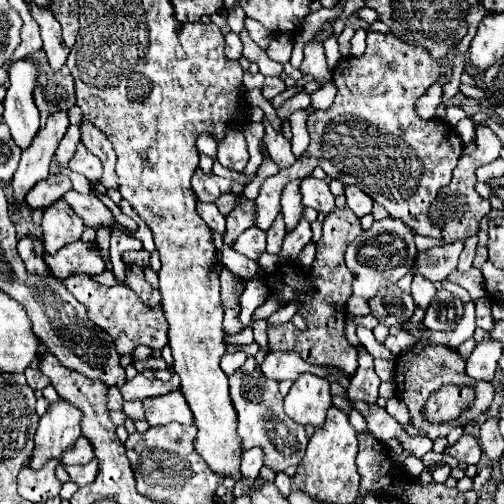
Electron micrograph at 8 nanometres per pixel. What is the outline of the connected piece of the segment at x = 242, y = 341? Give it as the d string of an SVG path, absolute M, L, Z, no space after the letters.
M247 327L239 334L232 336L225 335L224 342L227 346L231 344L249 345L254 341L252 331L253 331L252 327Z

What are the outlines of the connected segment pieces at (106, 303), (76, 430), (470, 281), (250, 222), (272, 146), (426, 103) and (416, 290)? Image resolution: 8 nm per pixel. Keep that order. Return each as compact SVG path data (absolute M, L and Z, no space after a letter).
M86 274L66 278L64 286L76 296L78 302L86 306L90 320L114 338L120 354L132 352L136 346L142 346L142 344L158 350L168 342L168 336L166 336L168 324L166 324L162 308L150 308L140 298L136 298L136 294L128 286L120 286L120 284L100 286L92 280L92 276L86 276Z
M62 398L50 404L38 424L32 468L42 468L46 460L60 458L62 452L80 438L80 418L82 410Z
M476 268L468 270L468 272L458 272L454 270L450 276L448 276L450 282L456 282L460 284L462 288L466 288L470 292L470 298L472 302L486 296L486 290L484 290L484 280L482 280L482 272L478 272Z
M246 200L236 204L236 208L226 216L224 244L232 246L232 242L236 242L236 238L250 226L254 226L254 202Z
M265 115L261 122L265 128L264 144L266 144L266 148L268 148L268 156L270 156L280 168L290 168L290 166L296 162L296 158L294 158L294 154L292 154L292 148L290 148L290 142L284 138L284 134L280 134L280 132L276 132L276 130L272 128Z
M432 84L428 88L428 92L424 92L418 100L416 100L416 114L424 120L434 116L434 110L440 104L440 96L442 96L442 86L440 84Z
M418 274L414 278L414 282L412 282L412 298L414 298L414 302L418 306L424 308L426 304L430 304L430 300L434 298L434 292L436 292L434 284L430 280L424 280L422 274Z

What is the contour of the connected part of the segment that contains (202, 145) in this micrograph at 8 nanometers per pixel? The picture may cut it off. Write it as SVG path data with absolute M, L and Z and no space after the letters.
M200 134L198 136L198 152L208 154L208 156L216 156L216 148L218 148L218 140L214 140L210 134Z

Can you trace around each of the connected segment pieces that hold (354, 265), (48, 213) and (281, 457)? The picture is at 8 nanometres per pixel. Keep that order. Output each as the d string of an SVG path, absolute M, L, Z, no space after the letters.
M388 216L380 222L374 222L372 228L364 230L354 242L350 242L346 250L346 266L354 274L354 294L370 300L370 296L376 296L378 288L396 284L406 272L414 268L416 252L414 234L400 218Z
M56 200L52 206L44 208L42 216L42 238L46 252L58 252L62 246L80 240L84 230L78 214L66 204L66 200Z
M248 358L230 376L230 398L238 412L238 436L242 438L242 446L246 450L260 446L264 450L264 464L276 472L286 470L288 466L296 466L304 458L308 444L306 432L300 424L294 424L294 420L290 420L290 416L284 412L284 398L278 390L278 382L266 378L254 358Z

